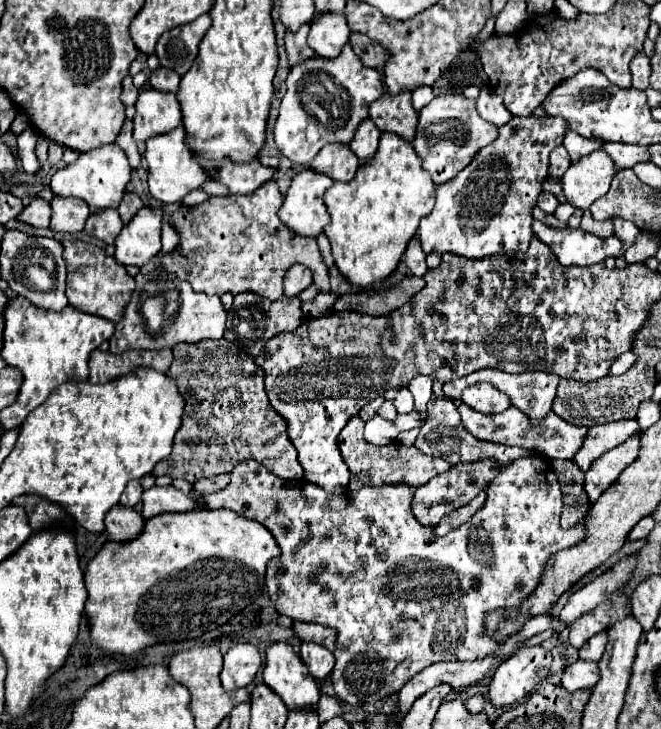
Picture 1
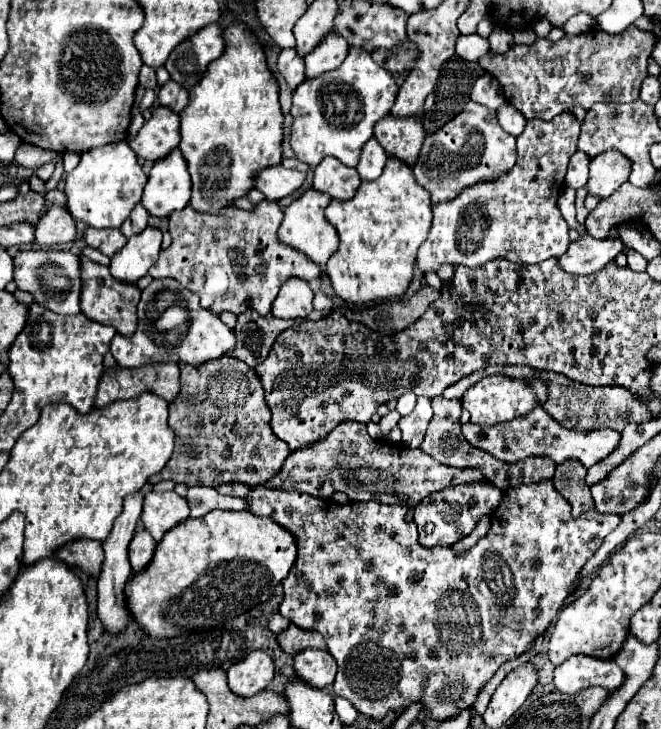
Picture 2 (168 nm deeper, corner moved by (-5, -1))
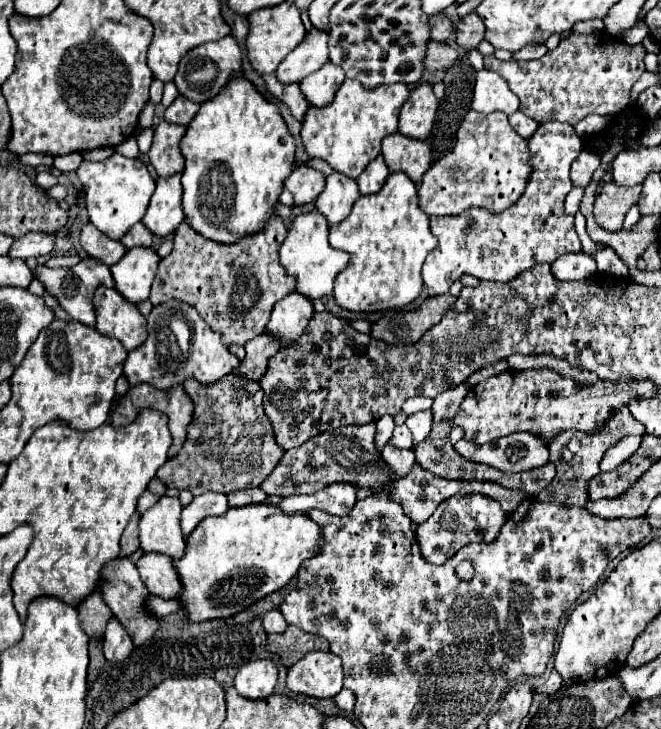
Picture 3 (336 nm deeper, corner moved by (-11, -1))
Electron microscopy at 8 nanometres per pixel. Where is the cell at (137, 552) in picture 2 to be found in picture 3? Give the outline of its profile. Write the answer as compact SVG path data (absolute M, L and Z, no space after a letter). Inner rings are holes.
M148 554L136 562L140 578L154 596L164 600L180 596L180 576L172 568L172 560L164 554Z

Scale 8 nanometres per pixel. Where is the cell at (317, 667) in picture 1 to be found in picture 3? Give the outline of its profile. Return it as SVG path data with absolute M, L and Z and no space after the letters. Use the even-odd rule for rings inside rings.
M308 652L288 668L286 686L294 694L312 698L334 698L342 690L342 664L332 652Z

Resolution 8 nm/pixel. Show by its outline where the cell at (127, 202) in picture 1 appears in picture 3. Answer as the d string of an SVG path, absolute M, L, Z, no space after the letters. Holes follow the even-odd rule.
M140 222L140 224L136 224L136 228L130 228L120 242L122 242L128 250L130 250L130 248L136 248L136 246L140 246L140 248L150 248L150 246L152 246L152 234L150 234L148 228Z

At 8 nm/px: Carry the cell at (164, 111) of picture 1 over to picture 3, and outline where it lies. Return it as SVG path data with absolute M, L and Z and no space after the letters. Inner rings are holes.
M160 122L154 130L152 148L148 152L152 166L156 168L158 178L170 178L172 174L178 174L184 170L184 156L180 152L180 140L184 136L186 128Z

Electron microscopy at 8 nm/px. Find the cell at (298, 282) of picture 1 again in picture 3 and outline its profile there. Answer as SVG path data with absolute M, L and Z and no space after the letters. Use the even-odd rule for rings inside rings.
M292 292L276 302L266 332L278 340L280 346L292 346L308 326L314 308L306 296Z

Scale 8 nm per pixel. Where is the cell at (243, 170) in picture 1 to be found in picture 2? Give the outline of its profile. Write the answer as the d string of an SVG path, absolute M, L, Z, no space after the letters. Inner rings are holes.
M276 166L276 168L264 168L262 172L258 172L254 176L254 188L262 192L268 200L280 200L284 196L290 196L296 188L300 188L304 180L306 180L304 172Z

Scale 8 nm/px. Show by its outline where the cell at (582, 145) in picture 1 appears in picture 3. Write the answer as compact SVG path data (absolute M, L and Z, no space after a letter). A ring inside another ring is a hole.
M582 150L580 156L572 164L572 170L570 170L572 186L582 186L584 188L598 166L600 166L600 156L596 156L596 154L592 156L592 152Z

